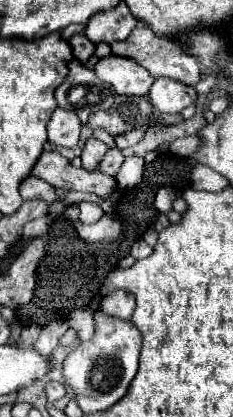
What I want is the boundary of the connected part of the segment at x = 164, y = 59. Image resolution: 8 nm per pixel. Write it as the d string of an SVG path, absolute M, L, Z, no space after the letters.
M139 24L139 26L131 32L131 36L129 36L127 40L123 40L123 42L113 42L113 44L111 44L111 52L113 52L115 56L125 56L125 58L131 58L131 60L135 60L137 64L145 66L145 68L153 74L153 78L167 76L167 78L179 80L179 82L183 82L183 84L195 86L195 84L199 82L199 76L201 76L201 66L199 66L197 58L193 58L191 54L185 54L185 50L183 50L179 44L175 44L175 42L169 40L169 38L157 36L151 28L147 28L147 26L143 26L143 24Z

